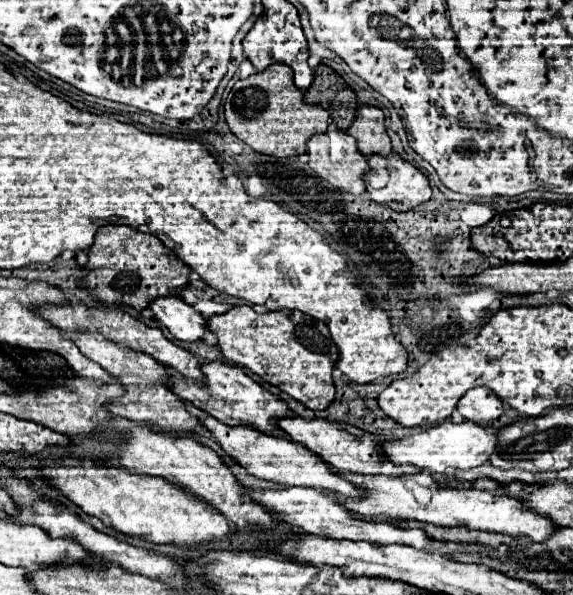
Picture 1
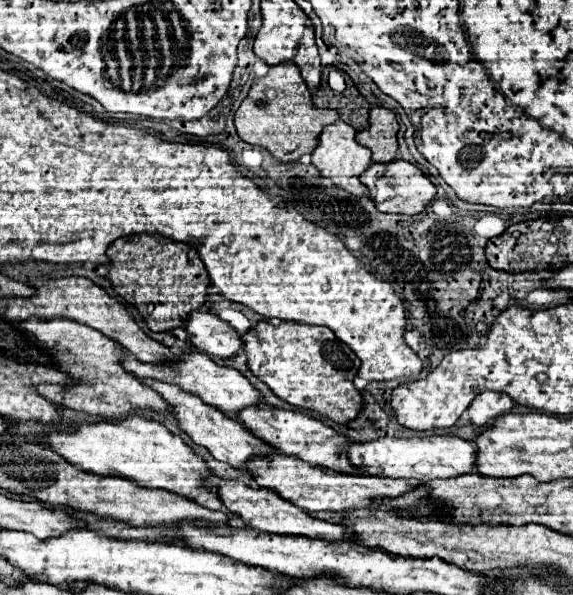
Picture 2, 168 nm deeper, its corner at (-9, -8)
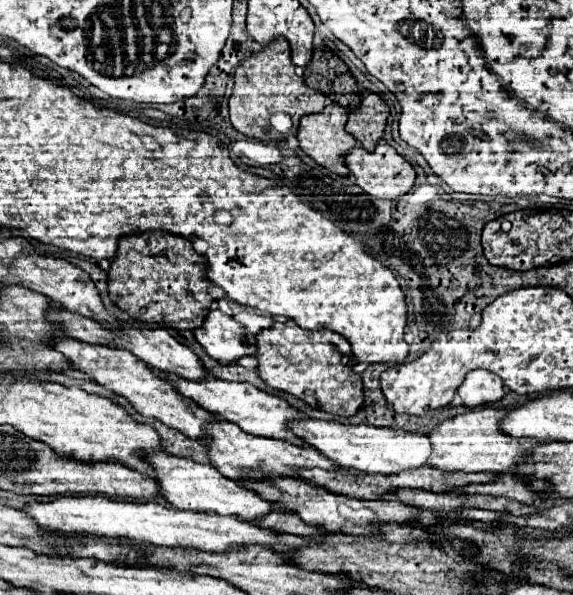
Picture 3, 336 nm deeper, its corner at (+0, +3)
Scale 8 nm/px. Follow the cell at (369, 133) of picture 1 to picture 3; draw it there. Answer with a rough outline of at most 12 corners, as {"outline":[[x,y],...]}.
{"outline":[[372,92],[346,130],[366,148],[380,142],[388,104]]}

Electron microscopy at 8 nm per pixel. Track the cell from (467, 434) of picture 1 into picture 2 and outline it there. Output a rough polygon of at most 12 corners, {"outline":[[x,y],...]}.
{"outline":[[383,437],[351,443],[367,475],[447,479],[475,473],[459,437]]}

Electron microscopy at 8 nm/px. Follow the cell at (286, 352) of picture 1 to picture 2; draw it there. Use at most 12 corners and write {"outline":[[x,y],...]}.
{"outline":[[259,321],[251,373],[279,399],[347,423],[359,357],[327,327]]}

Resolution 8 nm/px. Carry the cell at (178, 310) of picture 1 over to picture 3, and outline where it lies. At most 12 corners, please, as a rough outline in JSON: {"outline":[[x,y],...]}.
{"outline":[[210,310],[194,336],[222,364],[254,356],[254,334]]}

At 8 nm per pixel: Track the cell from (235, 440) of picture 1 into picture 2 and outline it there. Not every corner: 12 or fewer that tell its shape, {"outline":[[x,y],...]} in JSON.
{"outline":[[143,379],[171,405],[177,427],[217,461],[241,467],[273,453],[237,419],[185,393]]}

